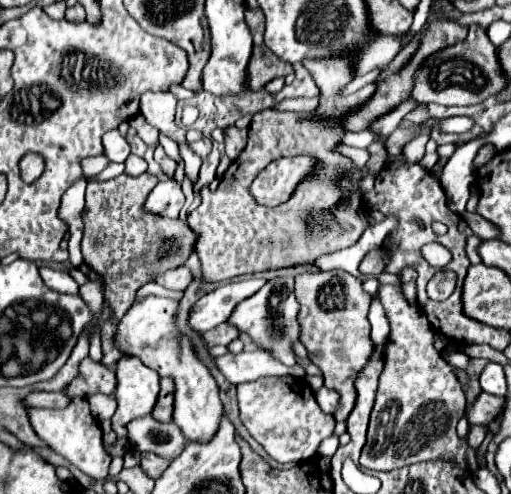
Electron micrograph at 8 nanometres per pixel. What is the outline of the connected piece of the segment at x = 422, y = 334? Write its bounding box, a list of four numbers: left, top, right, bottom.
[360,284,478,472]

